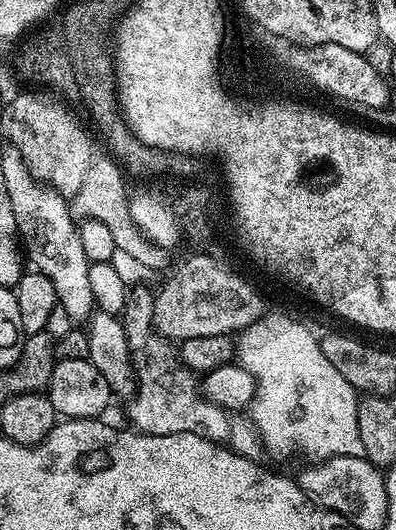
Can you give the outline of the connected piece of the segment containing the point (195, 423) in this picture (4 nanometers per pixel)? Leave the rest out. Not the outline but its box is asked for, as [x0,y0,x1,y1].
[120,284,264,459]

